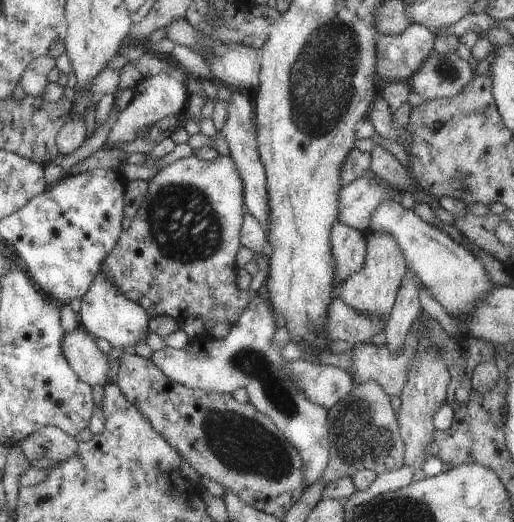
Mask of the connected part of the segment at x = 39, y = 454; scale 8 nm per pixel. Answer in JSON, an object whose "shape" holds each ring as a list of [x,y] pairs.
{"shape":[[[43,427],[26,436],[19,443],[19,448],[28,461],[47,458],[47,460],[56,460],[58,463],[75,454],[78,440],[58,428]]]}

